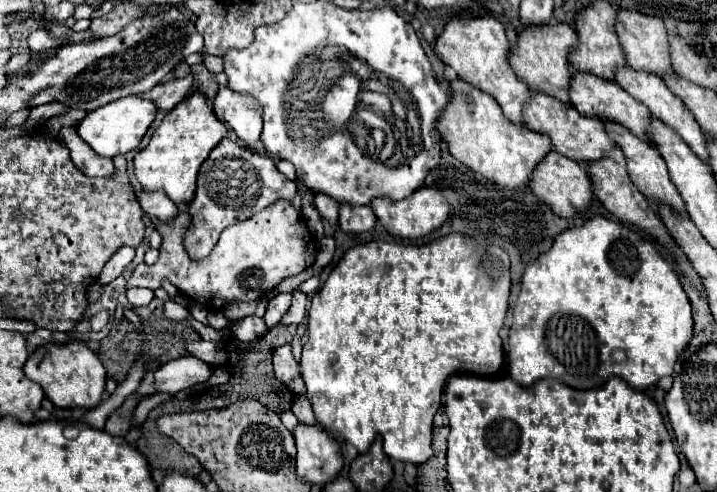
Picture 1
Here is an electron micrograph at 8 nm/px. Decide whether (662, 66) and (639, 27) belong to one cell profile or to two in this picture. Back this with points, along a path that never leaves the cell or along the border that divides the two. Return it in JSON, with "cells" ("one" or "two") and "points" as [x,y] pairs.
{"cells":"one","points":[[647,47]]}

